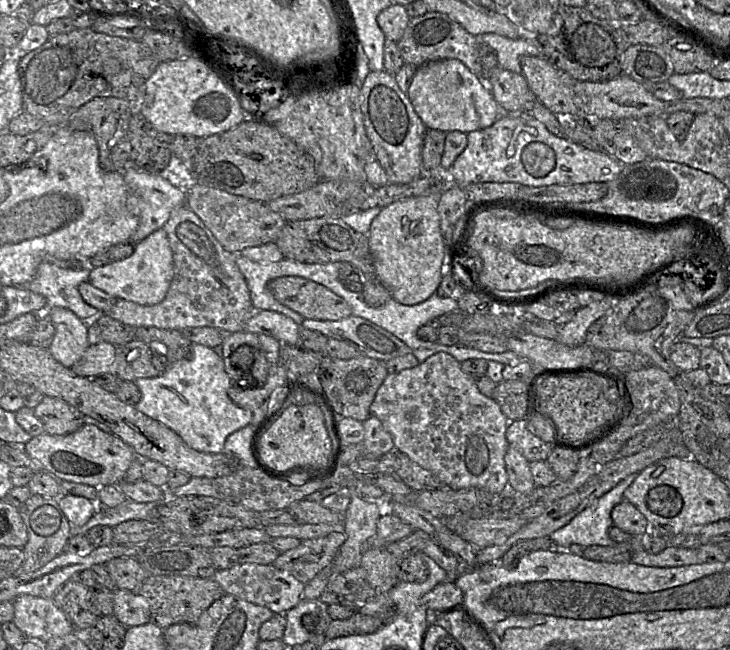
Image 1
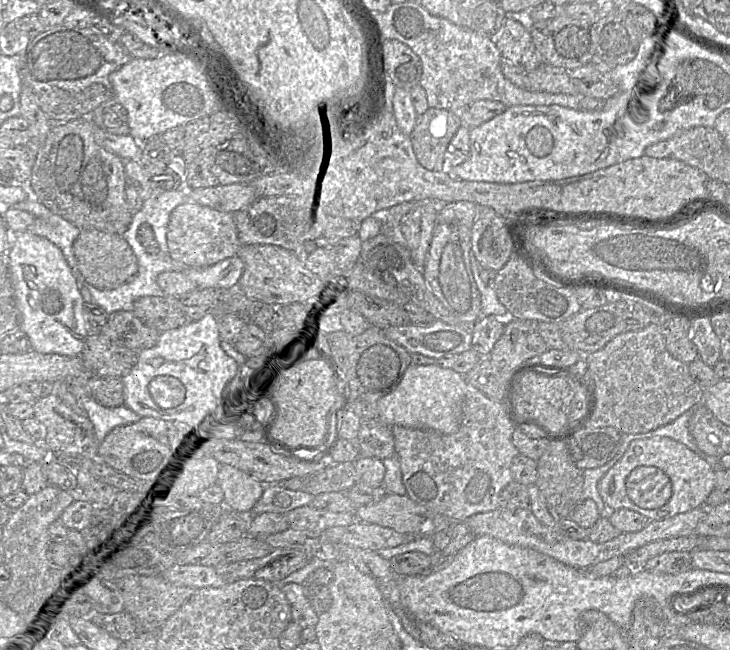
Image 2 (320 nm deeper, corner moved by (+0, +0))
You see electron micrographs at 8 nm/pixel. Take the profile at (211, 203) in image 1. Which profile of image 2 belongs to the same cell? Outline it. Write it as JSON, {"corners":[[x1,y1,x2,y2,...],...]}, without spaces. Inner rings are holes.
{"corners":[[189,200,172,211,166,238,171,258,181,265,193,268,211,266,237,255,240,248,233,213,220,212]]}

